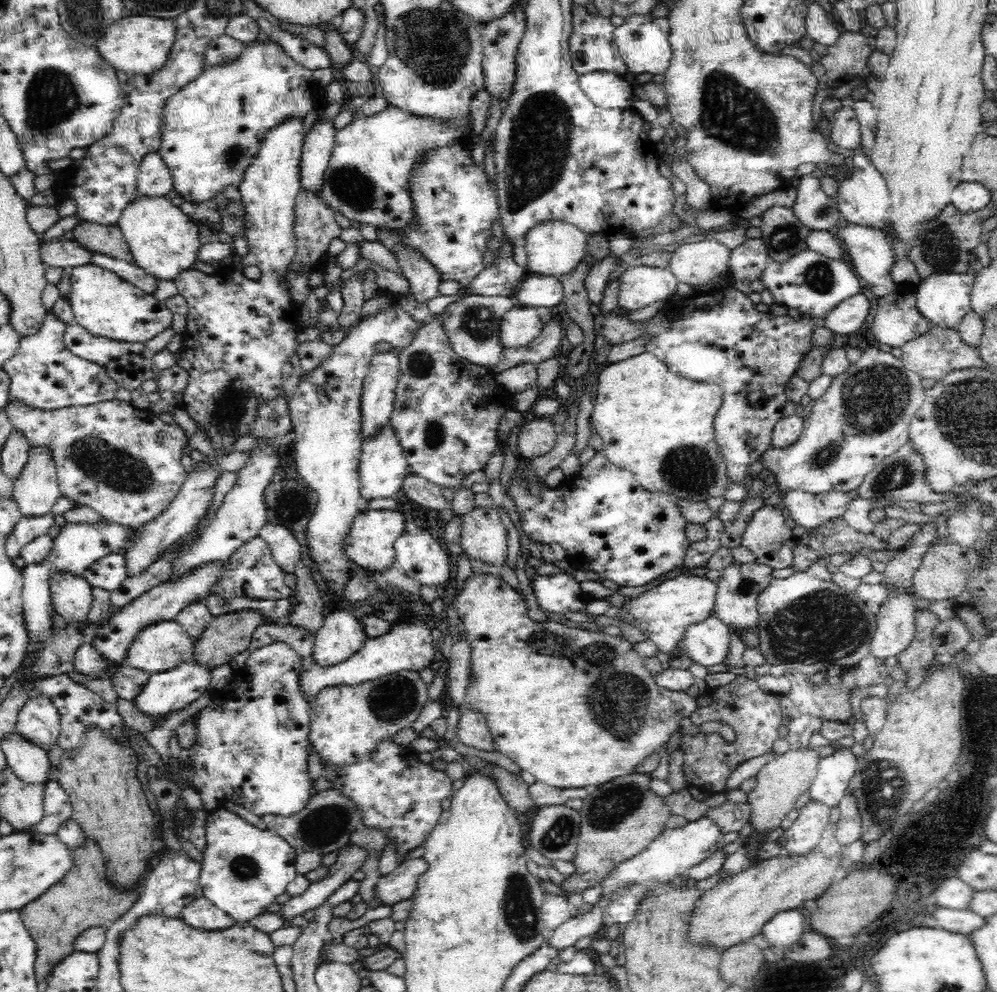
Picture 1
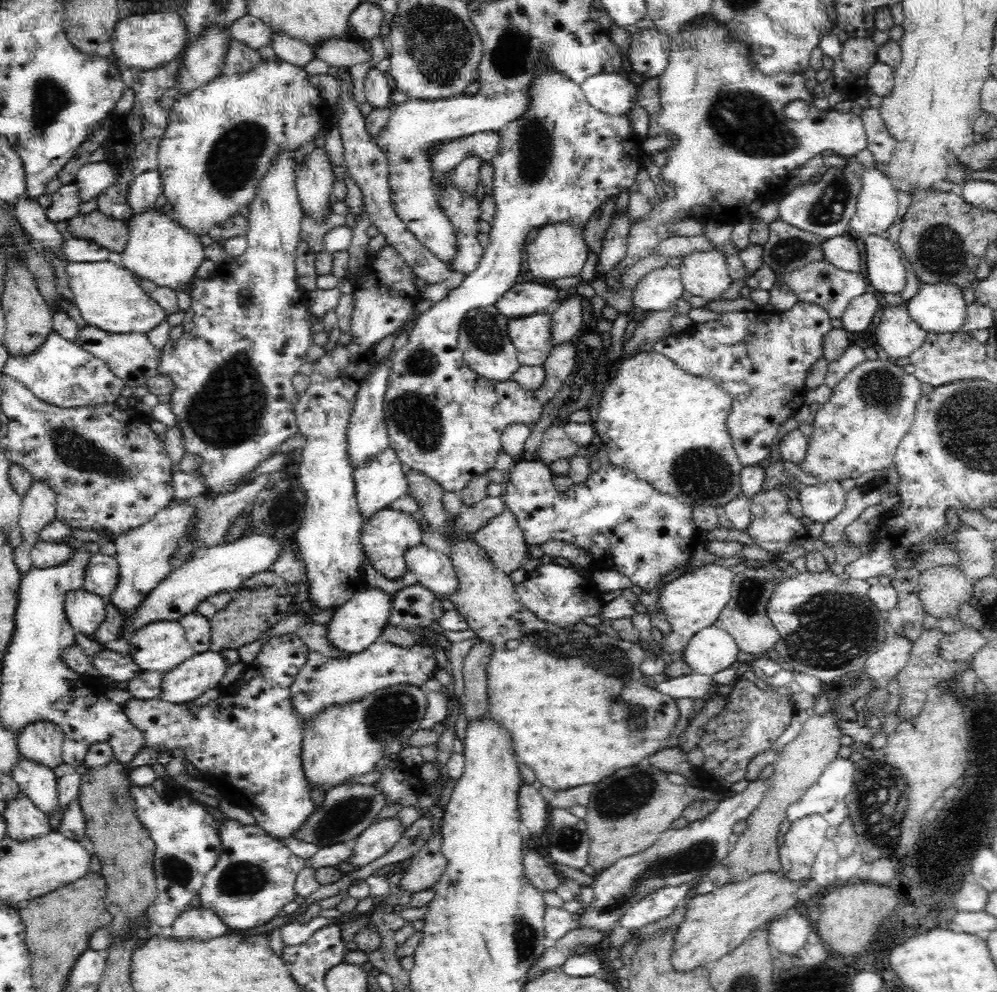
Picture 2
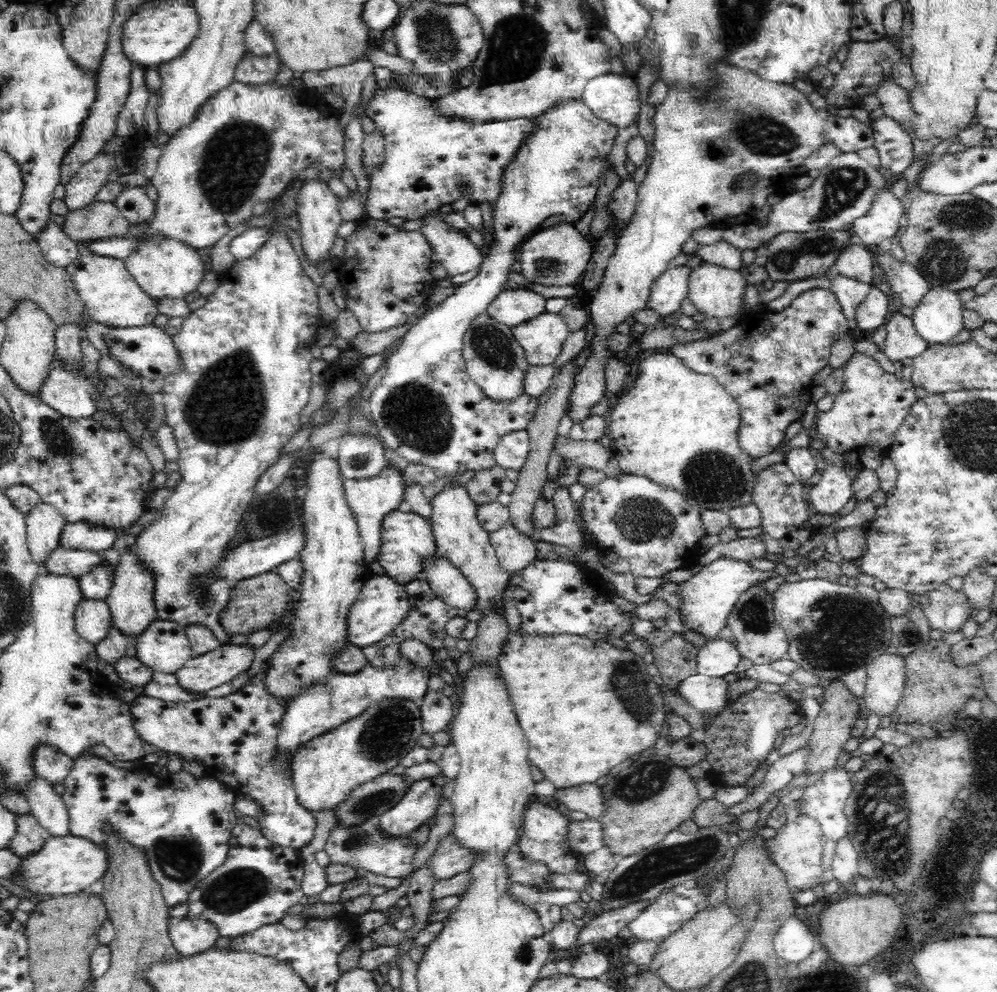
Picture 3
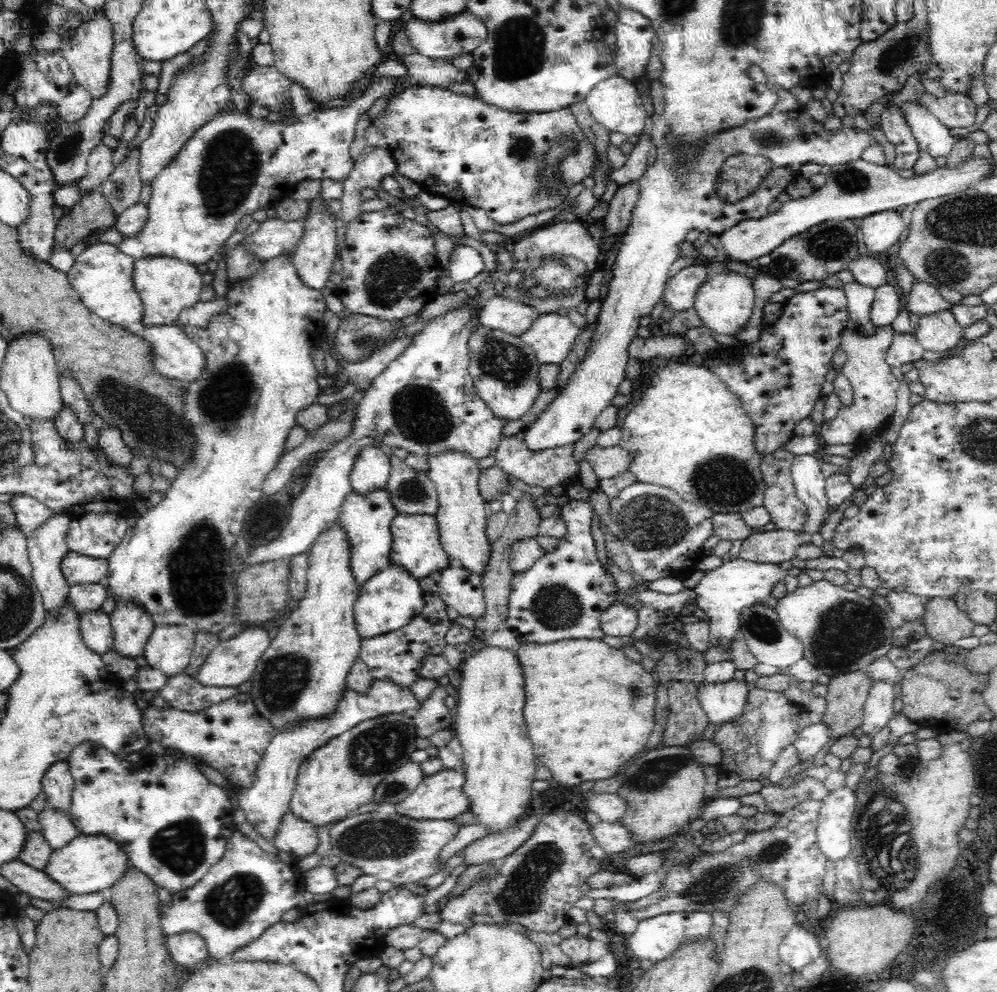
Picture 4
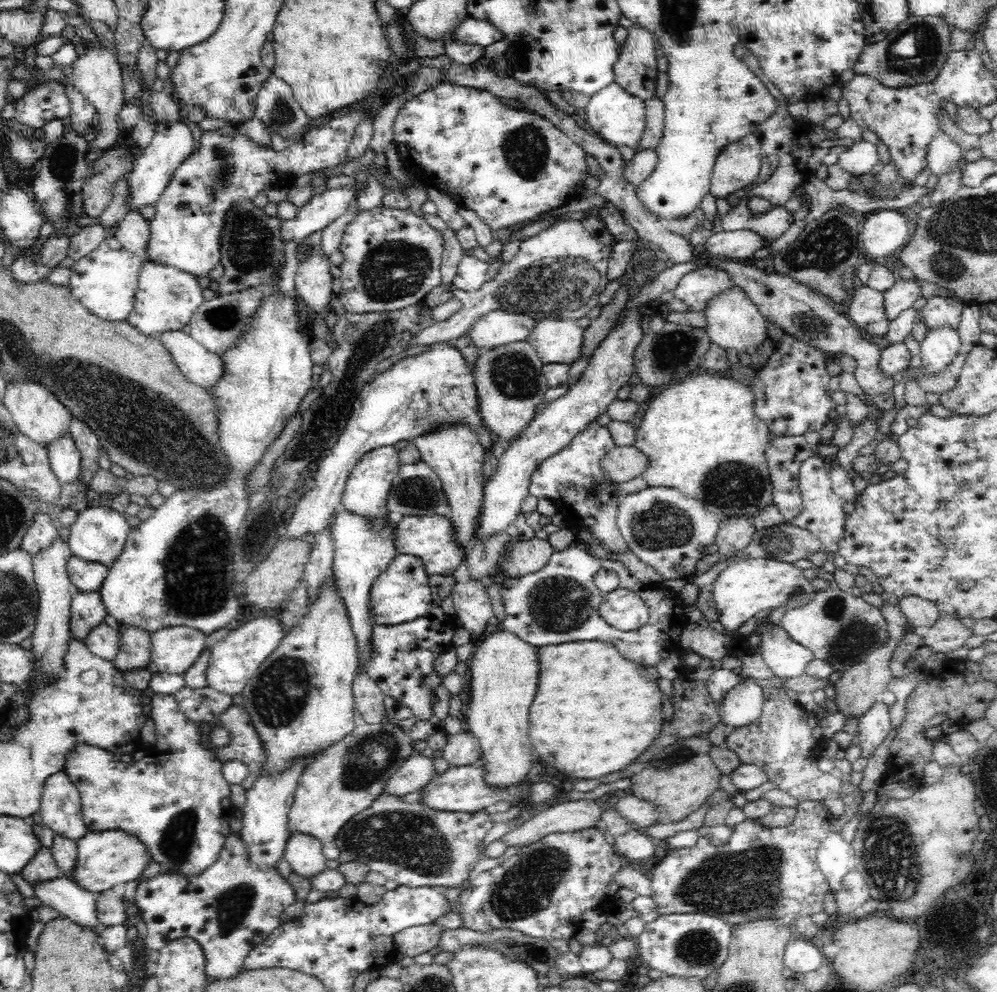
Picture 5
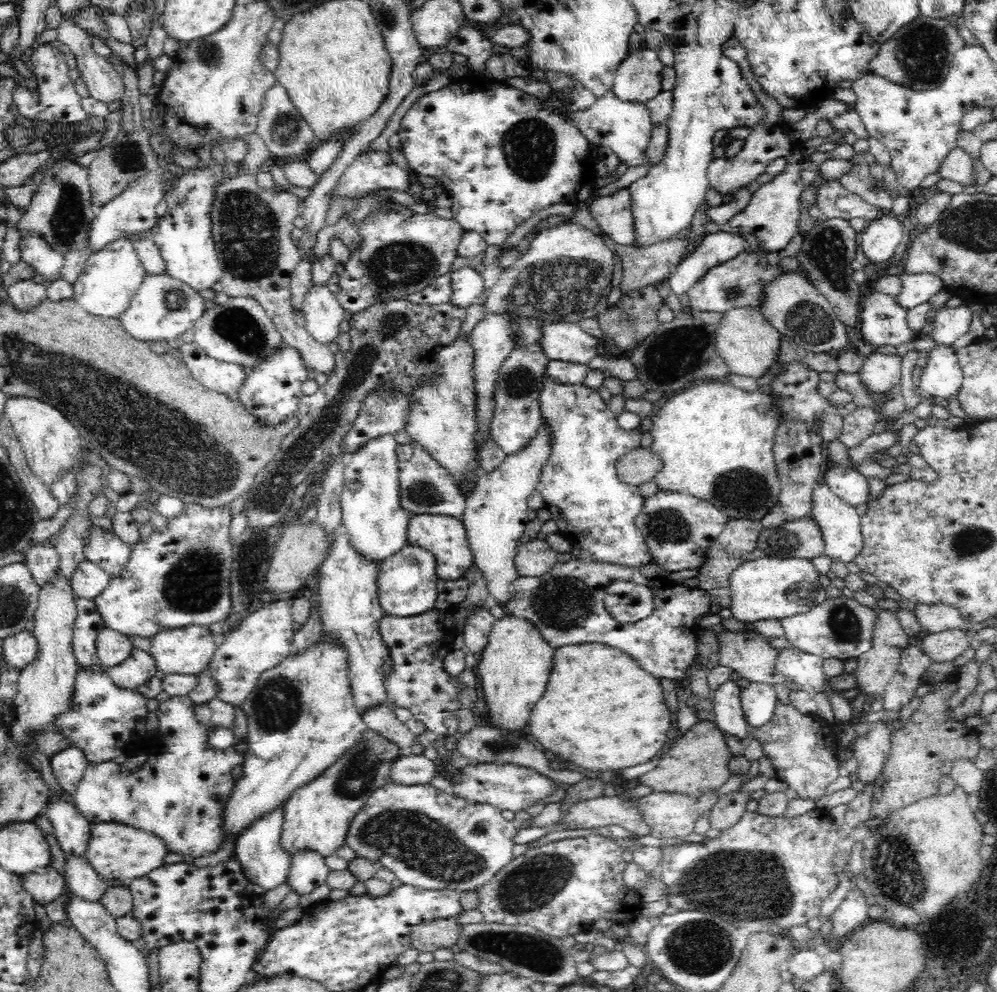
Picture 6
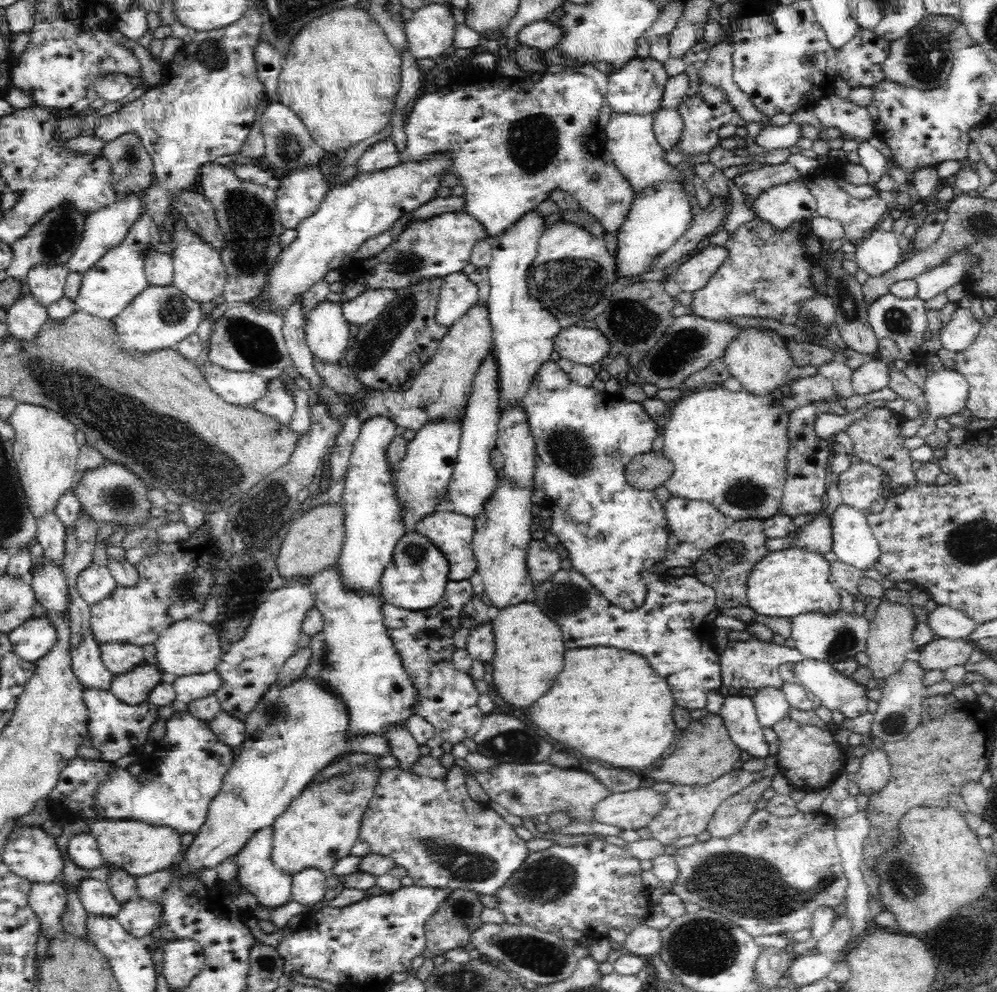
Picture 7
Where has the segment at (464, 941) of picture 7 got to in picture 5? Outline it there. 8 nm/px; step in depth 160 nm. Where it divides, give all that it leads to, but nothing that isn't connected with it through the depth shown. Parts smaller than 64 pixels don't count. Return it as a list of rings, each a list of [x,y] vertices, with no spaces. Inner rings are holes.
[[[436,923],[411,926],[400,930],[394,936],[394,942],[398,951],[406,956],[416,957],[436,948],[440,944],[440,936],[444,930],[444,927]]]

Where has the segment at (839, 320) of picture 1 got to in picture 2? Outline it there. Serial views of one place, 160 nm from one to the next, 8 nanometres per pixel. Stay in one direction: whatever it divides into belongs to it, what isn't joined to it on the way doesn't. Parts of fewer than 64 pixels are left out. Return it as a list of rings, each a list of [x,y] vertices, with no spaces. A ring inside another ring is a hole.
[[[866,292],[848,304],[844,314],[840,316],[842,328],[848,332],[862,332],[872,324],[878,310],[880,310],[878,298],[874,294]]]

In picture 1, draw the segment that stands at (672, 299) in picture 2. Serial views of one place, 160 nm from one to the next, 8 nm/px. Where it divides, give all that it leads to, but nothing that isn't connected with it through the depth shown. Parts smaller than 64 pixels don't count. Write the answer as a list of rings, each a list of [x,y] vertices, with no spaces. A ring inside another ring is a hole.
[[[636,265],[624,270],[618,293],[618,310],[641,309],[656,302],[670,303],[678,288],[677,276],[668,267]]]

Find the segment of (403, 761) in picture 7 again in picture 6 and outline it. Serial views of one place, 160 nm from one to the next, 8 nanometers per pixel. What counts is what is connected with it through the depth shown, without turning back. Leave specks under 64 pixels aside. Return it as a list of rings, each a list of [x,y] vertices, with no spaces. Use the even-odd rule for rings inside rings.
[[[392,703],[372,706],[361,716],[368,729],[397,744],[400,749],[410,748],[417,742],[416,735],[394,714]]]

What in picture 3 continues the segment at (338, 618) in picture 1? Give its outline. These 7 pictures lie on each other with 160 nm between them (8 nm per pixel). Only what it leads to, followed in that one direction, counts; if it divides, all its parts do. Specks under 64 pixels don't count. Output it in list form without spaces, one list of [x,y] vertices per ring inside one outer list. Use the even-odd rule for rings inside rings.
[[[386,574],[373,575],[360,590],[356,603],[352,604],[348,624],[346,624],[348,625],[349,644],[364,648],[388,636],[408,617],[410,606],[404,585],[389,578]]]

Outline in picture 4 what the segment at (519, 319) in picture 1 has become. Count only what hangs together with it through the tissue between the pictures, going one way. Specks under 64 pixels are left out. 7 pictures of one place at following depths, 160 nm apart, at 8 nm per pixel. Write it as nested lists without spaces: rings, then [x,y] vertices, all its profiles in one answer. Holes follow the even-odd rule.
[[[556,312],[539,315],[520,338],[536,352],[540,364],[560,364],[566,360],[581,328],[574,326],[568,315]]]

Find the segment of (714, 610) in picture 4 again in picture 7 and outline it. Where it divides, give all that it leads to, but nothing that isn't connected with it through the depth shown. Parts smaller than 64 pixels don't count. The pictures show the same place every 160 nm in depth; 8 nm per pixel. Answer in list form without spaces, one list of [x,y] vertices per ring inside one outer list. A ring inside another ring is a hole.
[[[792,547],[769,553],[755,565],[748,578],[748,607],[757,614],[775,618],[792,619],[800,614],[838,613],[842,598],[832,580],[830,565],[822,554],[802,548]]]

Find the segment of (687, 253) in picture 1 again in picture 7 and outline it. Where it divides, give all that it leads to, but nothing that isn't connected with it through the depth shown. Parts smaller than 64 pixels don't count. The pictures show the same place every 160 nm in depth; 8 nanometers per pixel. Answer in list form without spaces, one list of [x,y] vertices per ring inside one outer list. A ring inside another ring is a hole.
[[[748,327],[726,348],[723,359],[728,365],[731,376],[740,381],[744,391],[756,396],[768,396],[779,392],[778,388],[790,384],[796,378],[814,376],[817,367],[800,367],[794,363],[790,351],[787,349],[785,338],[778,336],[774,330]]]

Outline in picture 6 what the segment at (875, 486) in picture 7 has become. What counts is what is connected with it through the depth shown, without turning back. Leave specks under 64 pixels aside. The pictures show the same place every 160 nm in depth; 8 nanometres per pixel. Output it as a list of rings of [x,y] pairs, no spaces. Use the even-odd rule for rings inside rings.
[[[833,466],[825,473],[831,491],[850,506],[864,504],[869,498],[868,478],[856,469]]]

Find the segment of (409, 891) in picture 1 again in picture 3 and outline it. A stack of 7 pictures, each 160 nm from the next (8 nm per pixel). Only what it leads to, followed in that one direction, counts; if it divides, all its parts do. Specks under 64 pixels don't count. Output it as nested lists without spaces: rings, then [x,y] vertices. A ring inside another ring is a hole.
[[[453,834],[444,837],[429,858],[432,877],[436,880],[447,879],[470,870],[476,862],[476,853],[460,845]]]

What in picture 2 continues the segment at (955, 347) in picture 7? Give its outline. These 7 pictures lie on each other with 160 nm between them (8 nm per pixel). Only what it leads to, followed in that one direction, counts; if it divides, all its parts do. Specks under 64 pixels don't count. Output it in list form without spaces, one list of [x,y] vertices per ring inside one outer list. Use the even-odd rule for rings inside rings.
[[[886,235],[862,236],[866,249],[868,280],[877,291],[900,295],[906,286],[906,266],[902,263],[901,250]]]

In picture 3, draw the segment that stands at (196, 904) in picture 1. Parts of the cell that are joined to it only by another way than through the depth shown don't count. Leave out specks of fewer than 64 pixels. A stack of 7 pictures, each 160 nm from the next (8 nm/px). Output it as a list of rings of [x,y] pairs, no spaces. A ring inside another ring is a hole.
[[[184,917],[169,923],[169,937],[181,956],[192,956],[213,948],[219,934],[207,920]]]

